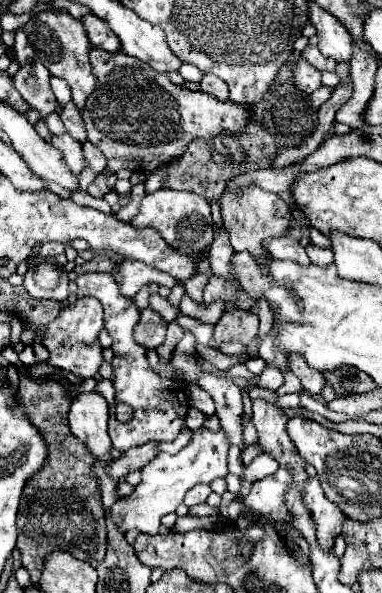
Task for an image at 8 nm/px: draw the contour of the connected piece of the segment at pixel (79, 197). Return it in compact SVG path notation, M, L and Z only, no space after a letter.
M86 191L73 192L71 199L77 203L77 205L95 207L95 209L99 209L99 211L103 211L103 213L111 213L111 207L109 207L102 198L92 197Z

